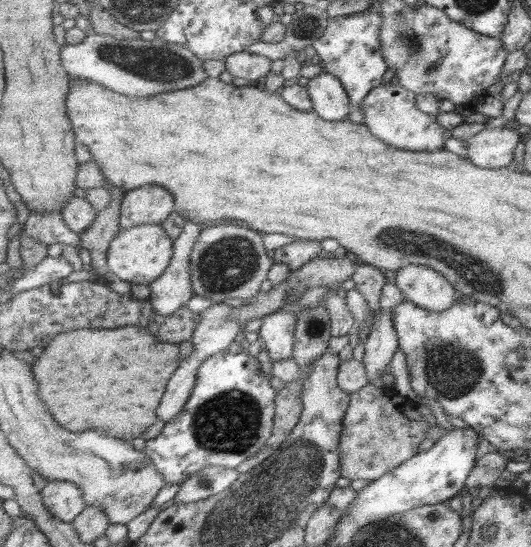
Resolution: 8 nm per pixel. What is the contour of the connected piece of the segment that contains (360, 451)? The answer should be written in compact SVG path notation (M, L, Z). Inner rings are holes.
M369 384L351 394L351 408L344 421L343 441L340 445L343 477L351 481L365 479L376 481L395 471L397 467L419 455L420 445L432 431L428 419L418 411L421 403L402 397L397 390L388 390Z

